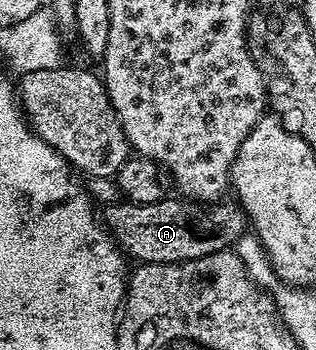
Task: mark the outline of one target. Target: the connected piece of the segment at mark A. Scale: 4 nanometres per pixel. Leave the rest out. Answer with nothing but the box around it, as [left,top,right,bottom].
[102,198,246,264]

